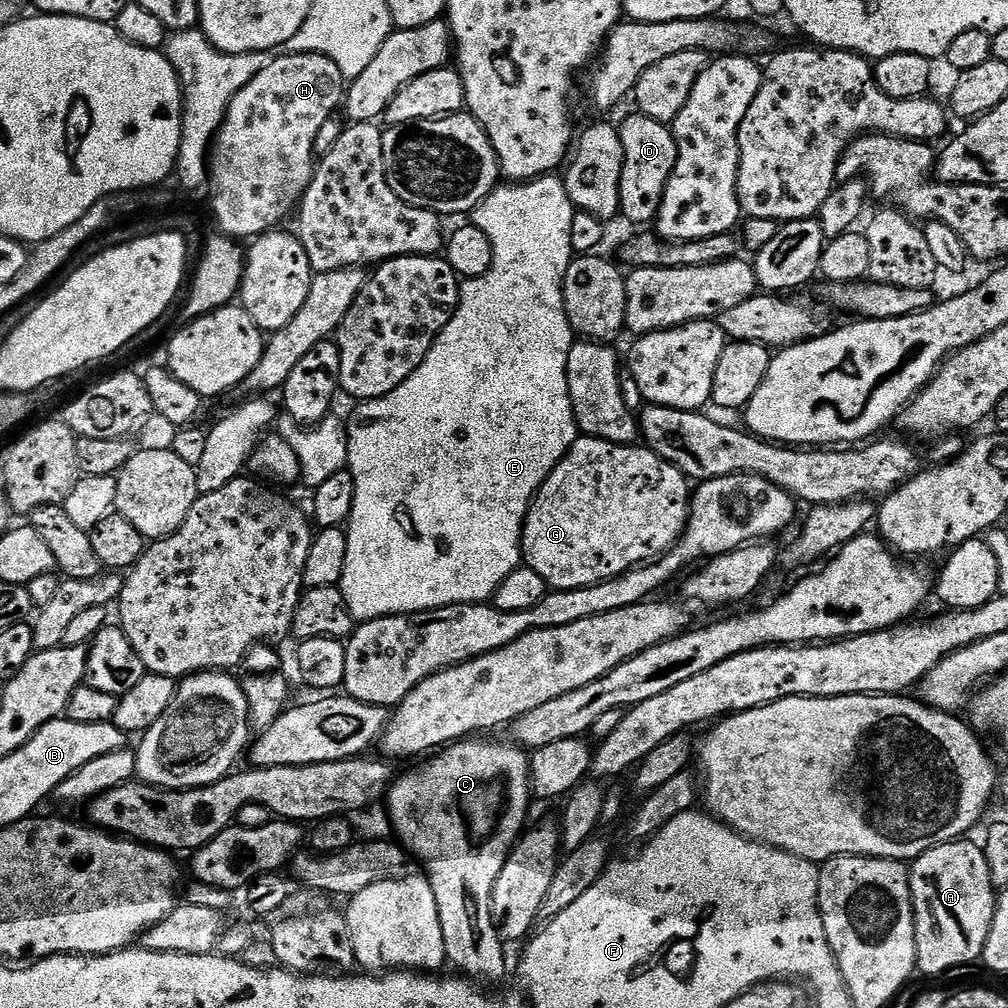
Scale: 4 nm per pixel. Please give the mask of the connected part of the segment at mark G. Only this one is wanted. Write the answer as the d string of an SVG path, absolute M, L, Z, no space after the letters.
M577 435L575 442L570 446L570 450L562 458L562 462L558 462L558 466L554 466L554 470L548 475L546 482L542 482L542 486L537 490L536 496L528 508L528 517L524 520L524 533L520 539L523 563L530 570L534 570L534 574L542 574L542 578L547 582L549 589L561 592L594 586L601 584L604 580L614 580L617 576L632 571L633 568L659 560L660 557L667 555L671 548L676 547L676 543L680 541L680 535L688 525L688 515L692 513L692 493L690 481L684 472L675 468L670 462L666 462L658 454L654 454L647 446L615 444L614 442L599 440L596 435Z

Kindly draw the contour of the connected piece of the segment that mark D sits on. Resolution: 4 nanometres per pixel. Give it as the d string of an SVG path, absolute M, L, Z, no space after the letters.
M639 114L626 117L619 129L624 143L620 211L623 219L633 220L636 224L651 225L660 212L666 186L676 165L676 139L672 137L669 125Z

